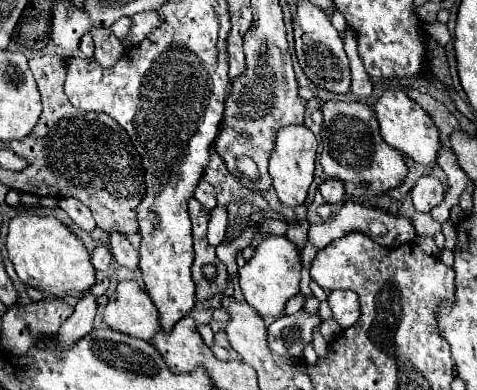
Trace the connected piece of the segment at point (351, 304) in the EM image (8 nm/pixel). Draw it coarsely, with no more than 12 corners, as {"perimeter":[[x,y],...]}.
{"perimeter":[[332,290],[328,304],[342,328],[356,324],[360,306],[354,292]]}

